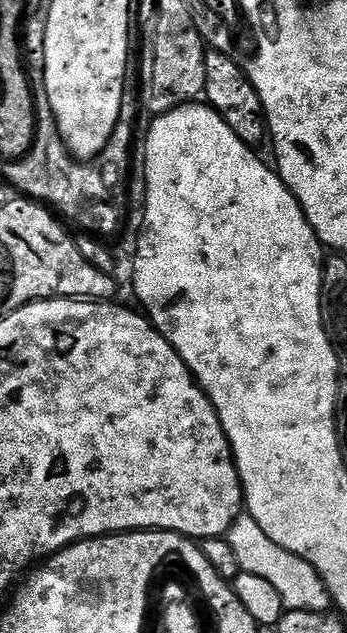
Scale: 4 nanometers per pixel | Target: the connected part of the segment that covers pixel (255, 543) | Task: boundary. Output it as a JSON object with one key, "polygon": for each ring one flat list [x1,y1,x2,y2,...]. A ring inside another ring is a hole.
{"polygon":[[239,515,230,524,228,540,232,547,232,555,236,555,238,569,242,573,252,575,256,579,265,579,280,595,283,610,299,609,313,613,325,613,331,608,330,593,324,587,316,567,296,555,292,551,284,551,280,543,272,543,264,531,260,531,260,523,249,515]]}

